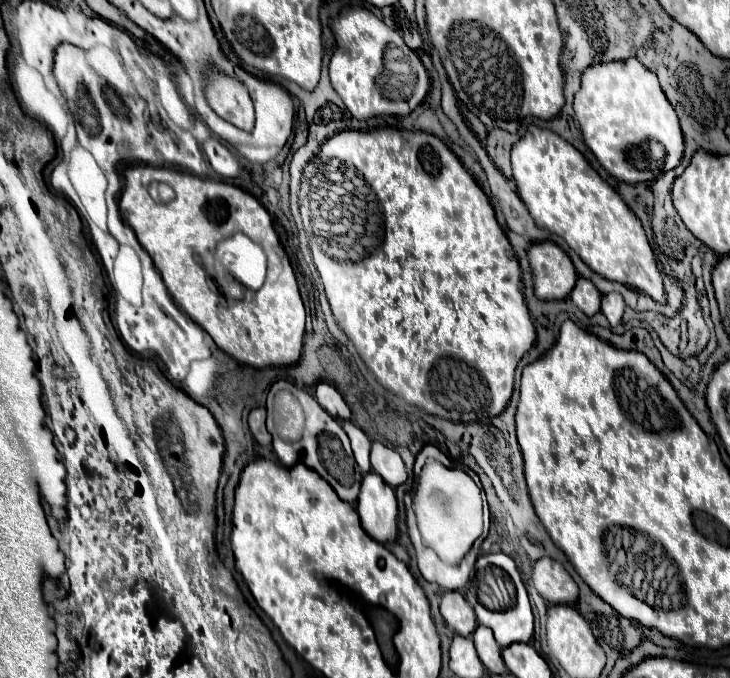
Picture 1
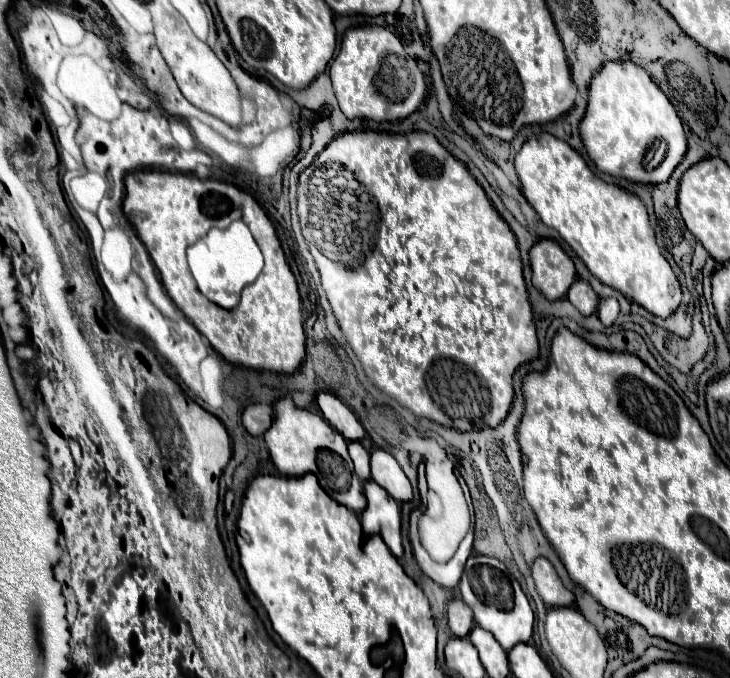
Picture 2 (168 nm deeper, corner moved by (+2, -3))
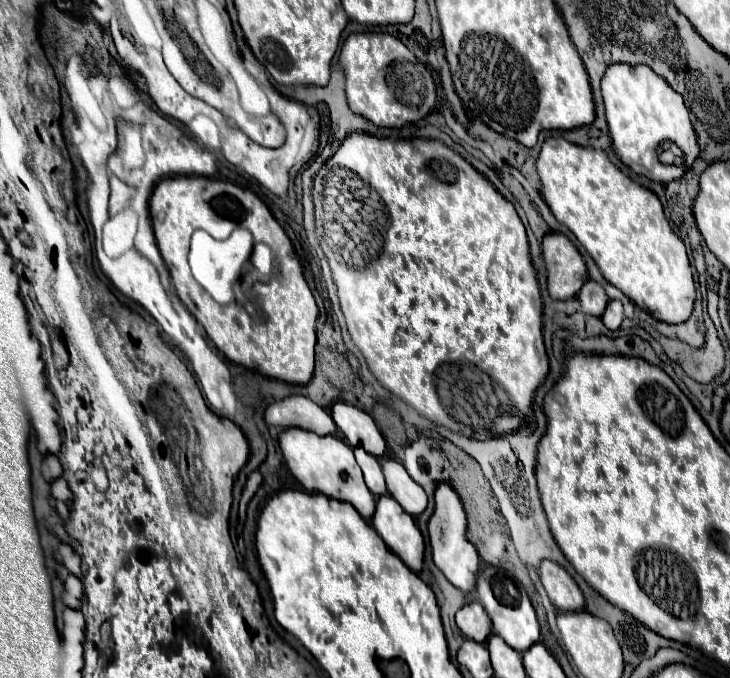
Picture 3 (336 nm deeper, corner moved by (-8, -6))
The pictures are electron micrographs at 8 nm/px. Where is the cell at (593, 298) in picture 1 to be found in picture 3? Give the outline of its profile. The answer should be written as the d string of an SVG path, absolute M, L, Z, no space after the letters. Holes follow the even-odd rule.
M588 279L588 281L582 285L580 293L578 293L578 301L580 301L582 311L584 311L586 315L596 315L596 317L600 317L602 311L606 309L608 295L606 295L606 291L602 289L602 285L598 285L596 281Z

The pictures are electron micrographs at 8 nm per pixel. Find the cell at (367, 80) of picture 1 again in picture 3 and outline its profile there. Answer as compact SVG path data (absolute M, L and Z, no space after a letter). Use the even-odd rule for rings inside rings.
M390 33L348 35L340 53L340 67L346 77L350 109L378 127L402 127L420 121L436 103L436 85L430 71Z

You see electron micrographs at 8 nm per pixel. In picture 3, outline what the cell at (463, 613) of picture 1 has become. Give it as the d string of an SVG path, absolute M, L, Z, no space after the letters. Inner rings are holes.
M470 601L456 613L456 625L468 639L478 643L484 643L488 639L492 627L490 617L478 601Z

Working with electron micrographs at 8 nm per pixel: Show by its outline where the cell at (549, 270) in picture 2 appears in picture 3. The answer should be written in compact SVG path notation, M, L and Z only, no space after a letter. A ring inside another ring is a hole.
M548 233L542 239L542 257L548 273L552 299L572 299L586 281L586 263L574 243L562 233Z

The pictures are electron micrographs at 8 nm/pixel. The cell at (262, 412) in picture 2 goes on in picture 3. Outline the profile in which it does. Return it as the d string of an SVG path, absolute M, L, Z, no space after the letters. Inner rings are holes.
M292 395L272 403L264 411L264 423L276 427L302 427L318 435L336 435L330 413L302 395Z

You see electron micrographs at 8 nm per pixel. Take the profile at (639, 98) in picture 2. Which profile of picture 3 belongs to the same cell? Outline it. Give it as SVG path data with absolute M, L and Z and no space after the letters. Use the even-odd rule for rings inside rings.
M618 63L606 69L602 77L602 97L606 107L606 121L610 139L620 161L636 175L644 175L656 183L670 183L684 175L698 157L698 141L690 123L690 111L670 85L646 65ZM664 143L676 145L676 163L666 165L660 161L658 147Z

